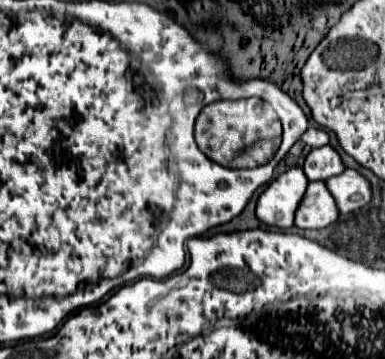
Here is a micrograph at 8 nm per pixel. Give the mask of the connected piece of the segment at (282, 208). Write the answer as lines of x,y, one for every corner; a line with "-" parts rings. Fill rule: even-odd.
298,167
288,169
278,179
274,179
256,203
256,217
260,219
260,223
278,229
292,227
294,211
298,209
298,203
304,197
306,185
308,179

